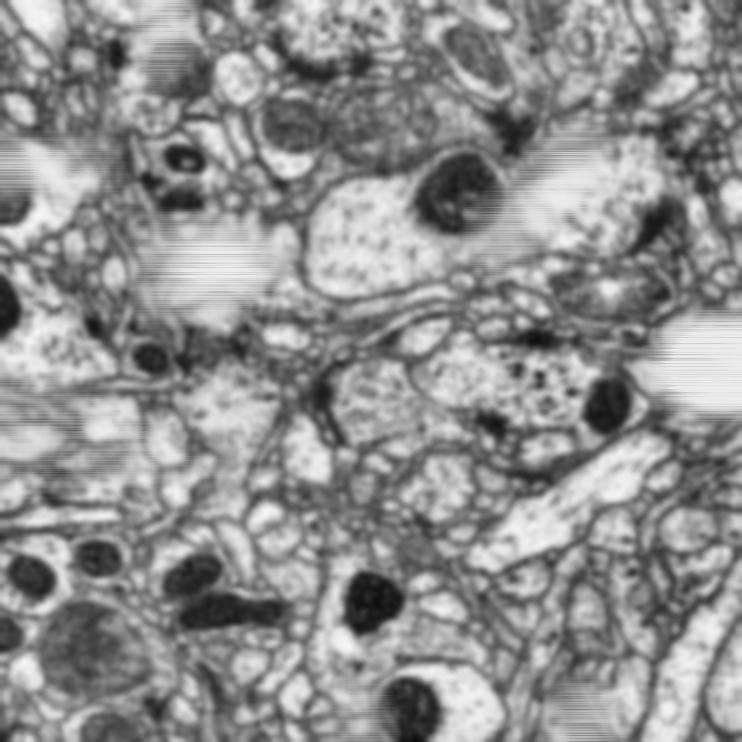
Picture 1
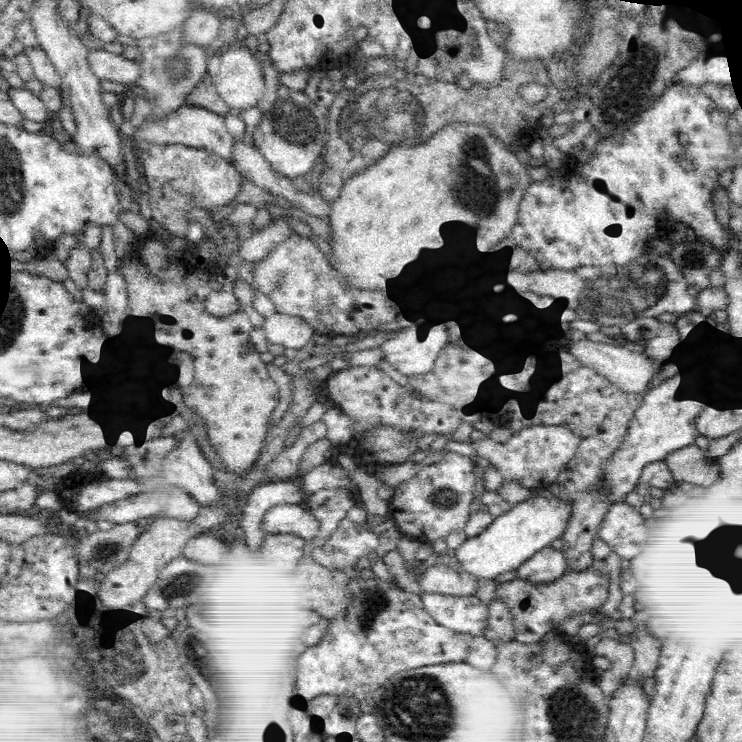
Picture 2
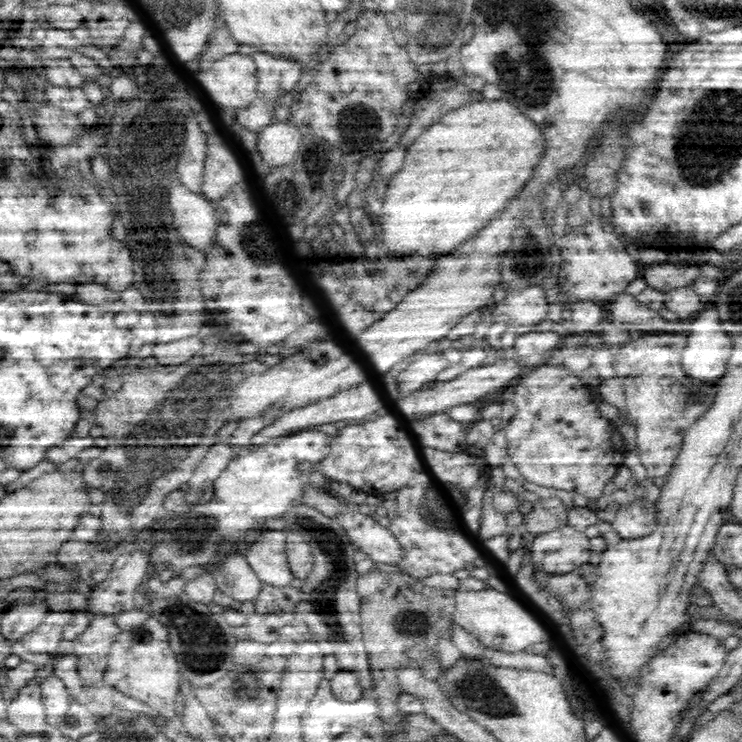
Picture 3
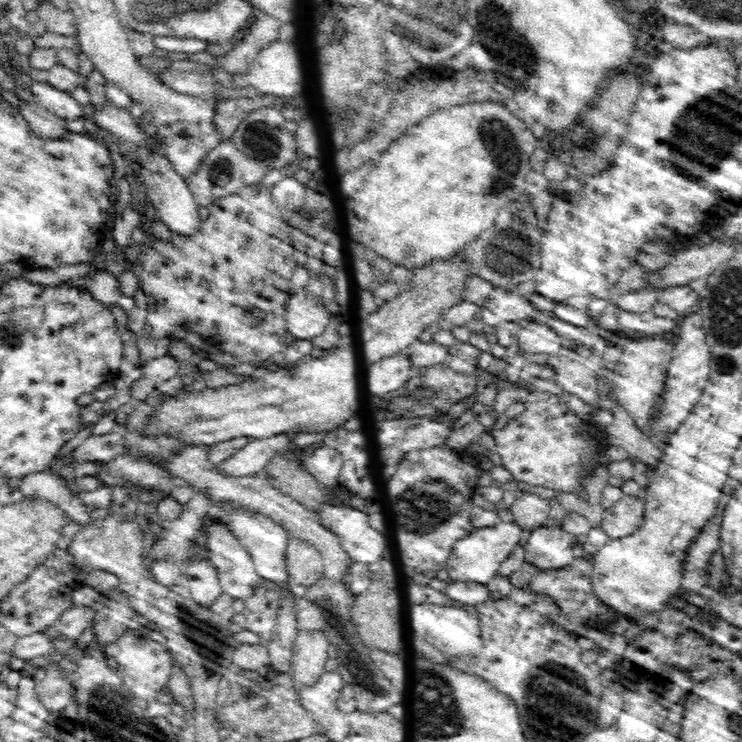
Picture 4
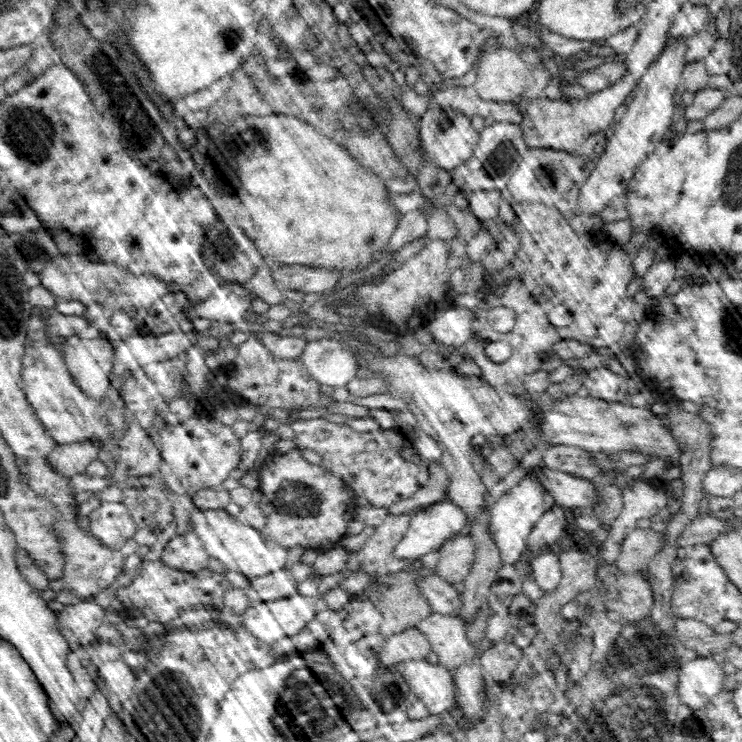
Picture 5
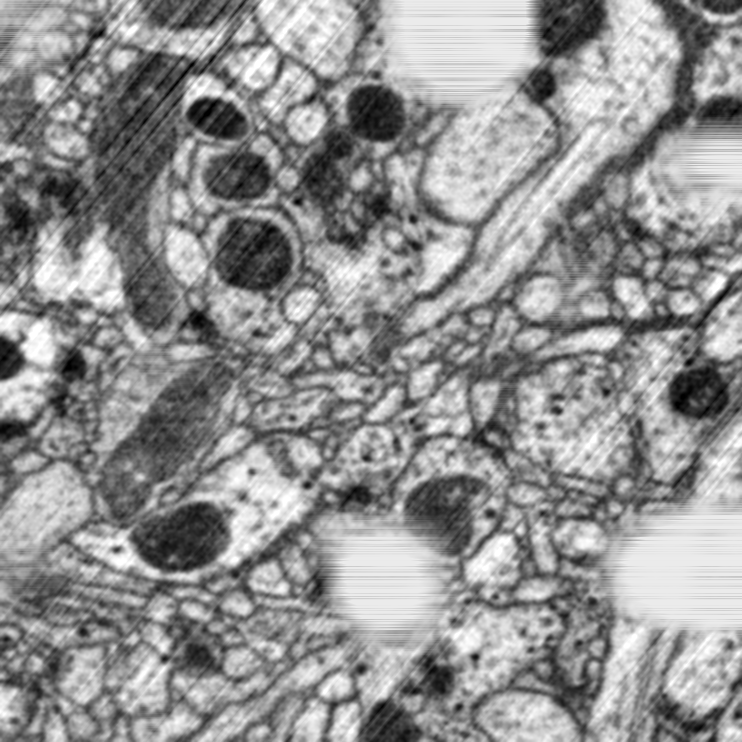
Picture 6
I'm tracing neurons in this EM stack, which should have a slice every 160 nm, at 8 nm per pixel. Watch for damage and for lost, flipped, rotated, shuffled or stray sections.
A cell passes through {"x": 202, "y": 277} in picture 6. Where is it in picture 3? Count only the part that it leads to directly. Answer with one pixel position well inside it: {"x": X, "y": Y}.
{"x": 196, "y": 222}

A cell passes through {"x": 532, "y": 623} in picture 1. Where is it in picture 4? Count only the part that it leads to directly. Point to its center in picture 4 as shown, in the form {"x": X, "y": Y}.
{"x": 572, "y": 586}

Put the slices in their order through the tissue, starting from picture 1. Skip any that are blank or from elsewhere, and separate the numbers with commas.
1, 2, 5, 4, 3, 6

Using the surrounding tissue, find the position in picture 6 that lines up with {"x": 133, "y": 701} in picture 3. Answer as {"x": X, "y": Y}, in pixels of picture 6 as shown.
{"x": 127, "y": 705}

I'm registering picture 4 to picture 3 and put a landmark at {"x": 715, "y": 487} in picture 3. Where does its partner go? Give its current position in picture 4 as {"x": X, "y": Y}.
{"x": 710, "y": 484}

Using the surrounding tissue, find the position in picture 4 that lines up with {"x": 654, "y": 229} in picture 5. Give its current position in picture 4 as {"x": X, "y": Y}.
{"x": 105, "y": 227}

